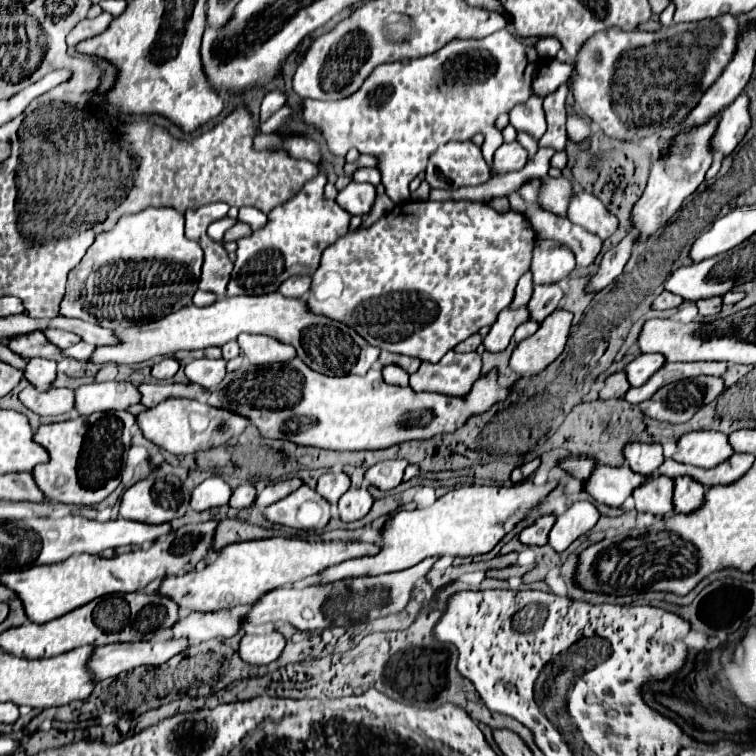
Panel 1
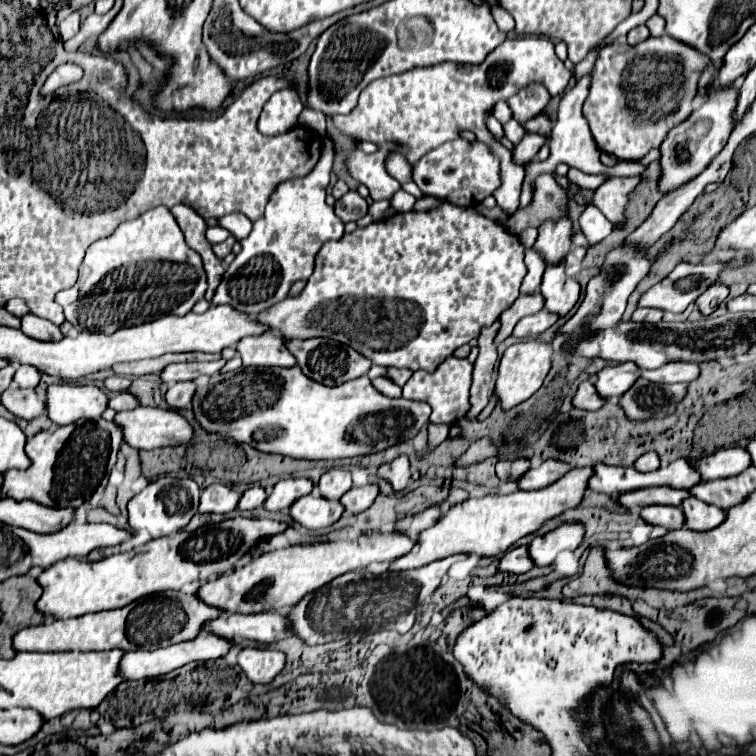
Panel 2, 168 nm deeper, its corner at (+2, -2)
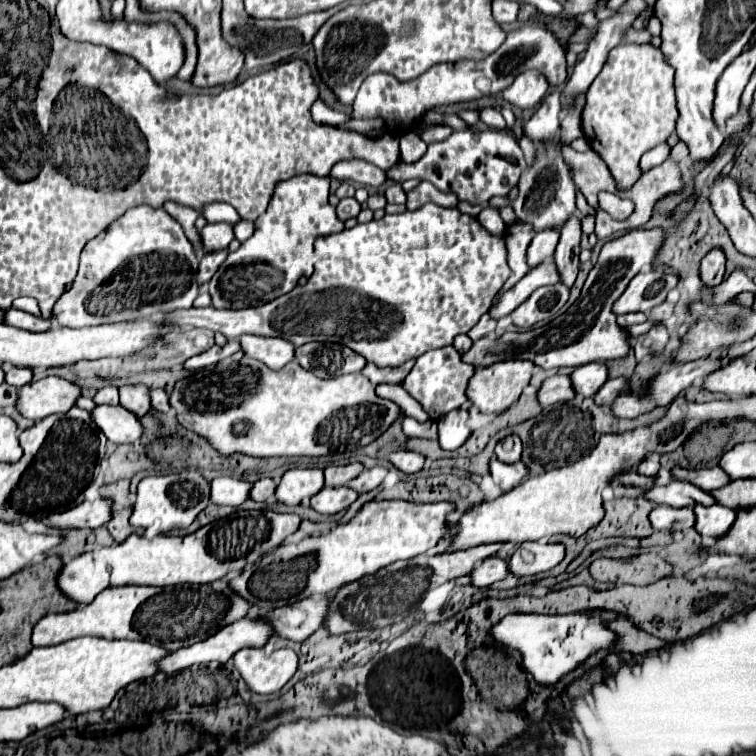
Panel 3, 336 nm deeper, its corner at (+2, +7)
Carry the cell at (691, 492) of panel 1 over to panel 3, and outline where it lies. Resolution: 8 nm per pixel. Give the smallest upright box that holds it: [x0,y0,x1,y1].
[694,503,736,537]

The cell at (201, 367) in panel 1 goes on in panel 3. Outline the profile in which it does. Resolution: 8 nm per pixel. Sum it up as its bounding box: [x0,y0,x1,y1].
[152,389,170,413]

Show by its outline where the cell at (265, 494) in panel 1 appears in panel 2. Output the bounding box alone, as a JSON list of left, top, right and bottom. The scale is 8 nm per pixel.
[264,478,314,512]

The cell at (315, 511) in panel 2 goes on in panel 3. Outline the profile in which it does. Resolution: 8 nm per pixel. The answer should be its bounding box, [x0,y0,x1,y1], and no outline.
[310,487,358,515]

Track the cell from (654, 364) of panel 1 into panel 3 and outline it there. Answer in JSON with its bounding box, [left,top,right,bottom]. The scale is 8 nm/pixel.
[570,363,608,397]

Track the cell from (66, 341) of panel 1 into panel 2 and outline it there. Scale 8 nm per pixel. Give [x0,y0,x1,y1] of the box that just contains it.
[20,314,62,340]

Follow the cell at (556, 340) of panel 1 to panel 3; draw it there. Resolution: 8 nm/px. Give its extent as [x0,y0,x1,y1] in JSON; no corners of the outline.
[466,361,536,413]

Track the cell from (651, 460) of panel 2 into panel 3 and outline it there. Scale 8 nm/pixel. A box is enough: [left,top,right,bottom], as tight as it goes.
[636,457,660,475]

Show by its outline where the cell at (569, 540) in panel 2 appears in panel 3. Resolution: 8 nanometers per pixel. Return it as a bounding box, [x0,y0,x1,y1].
[508,541,564,575]

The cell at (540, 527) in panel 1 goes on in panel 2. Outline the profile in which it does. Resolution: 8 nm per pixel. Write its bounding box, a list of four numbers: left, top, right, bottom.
[498,546,532,574]

